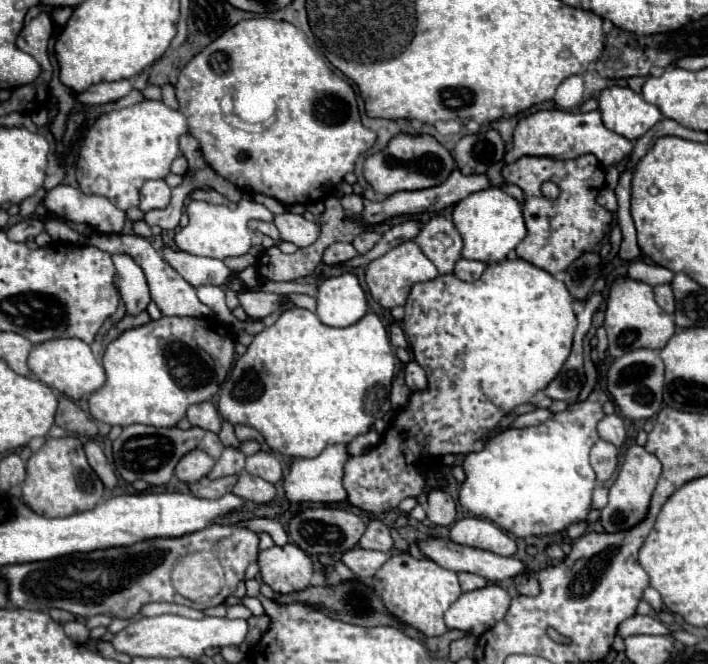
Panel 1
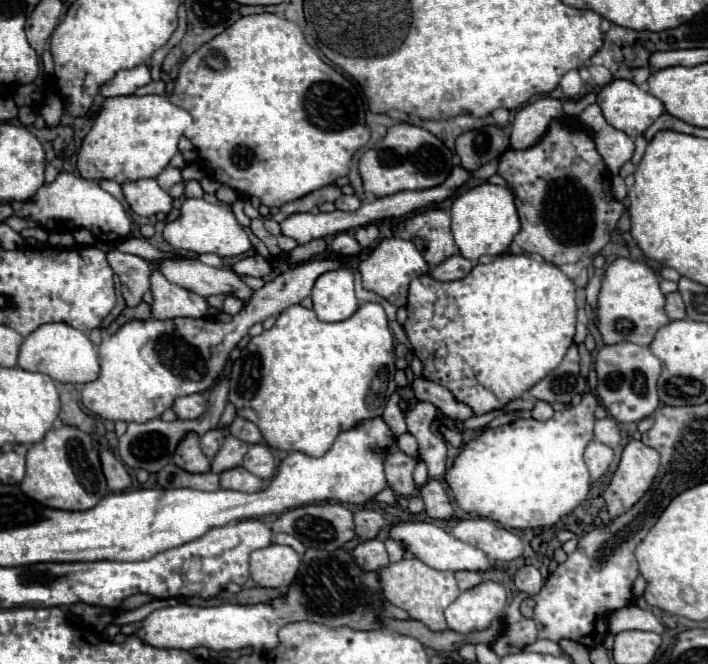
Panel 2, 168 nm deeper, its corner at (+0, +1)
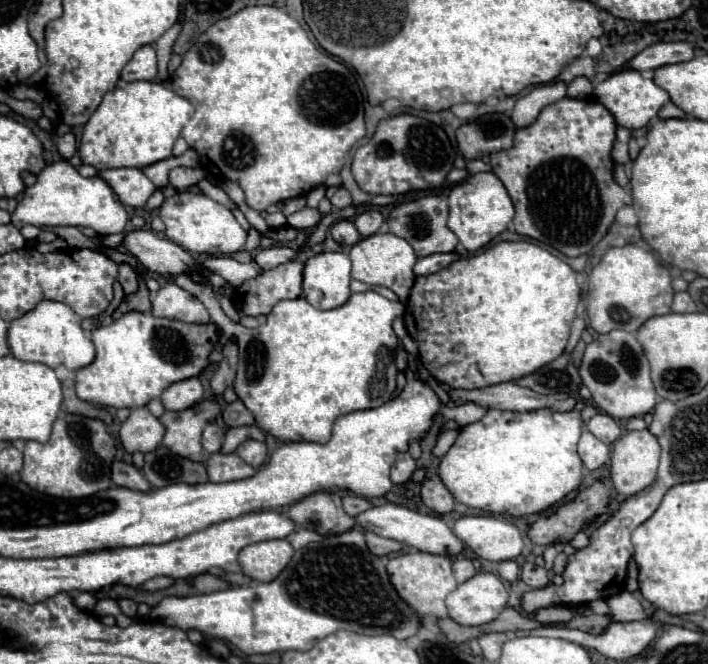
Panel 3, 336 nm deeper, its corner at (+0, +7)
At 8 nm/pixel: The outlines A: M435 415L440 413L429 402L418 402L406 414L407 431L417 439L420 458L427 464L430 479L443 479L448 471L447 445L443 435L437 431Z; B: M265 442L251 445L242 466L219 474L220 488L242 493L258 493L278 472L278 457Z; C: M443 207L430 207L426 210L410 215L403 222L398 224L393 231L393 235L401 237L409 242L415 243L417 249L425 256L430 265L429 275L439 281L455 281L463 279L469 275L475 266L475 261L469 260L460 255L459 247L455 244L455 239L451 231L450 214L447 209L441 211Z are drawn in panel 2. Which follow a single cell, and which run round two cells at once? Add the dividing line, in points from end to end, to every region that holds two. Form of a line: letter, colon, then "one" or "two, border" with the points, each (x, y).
A: one
B: two, border (242, 465), (246, 470), (256, 474), (265, 482)
C: two, border (459, 254), (448, 256), (442, 262), (430, 268)

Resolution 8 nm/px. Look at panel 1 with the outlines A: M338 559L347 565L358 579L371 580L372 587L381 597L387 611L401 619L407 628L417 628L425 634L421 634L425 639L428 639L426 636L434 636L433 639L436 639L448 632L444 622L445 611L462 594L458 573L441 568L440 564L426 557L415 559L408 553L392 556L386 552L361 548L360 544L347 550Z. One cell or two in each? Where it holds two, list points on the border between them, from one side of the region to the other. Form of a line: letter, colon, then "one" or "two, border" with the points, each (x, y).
A: two, border (390, 555), (373, 574), (371, 579)

